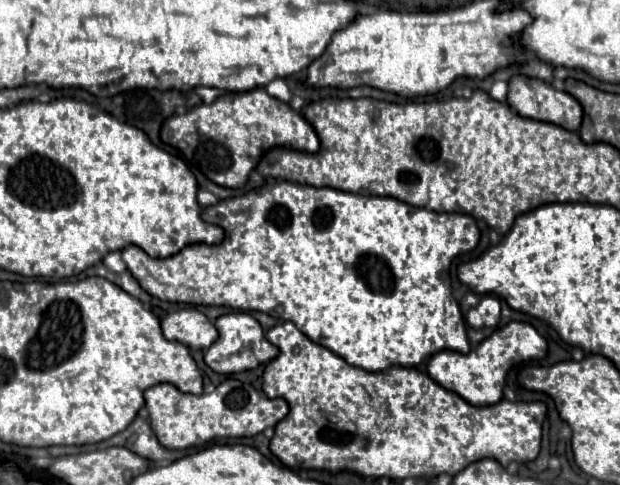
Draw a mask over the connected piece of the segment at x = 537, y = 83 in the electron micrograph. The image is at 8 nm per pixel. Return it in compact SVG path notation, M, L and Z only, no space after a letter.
M514 76L510 80L508 104L526 118L552 122L566 130L578 130L582 122L582 106L568 92L556 90L542 80Z

